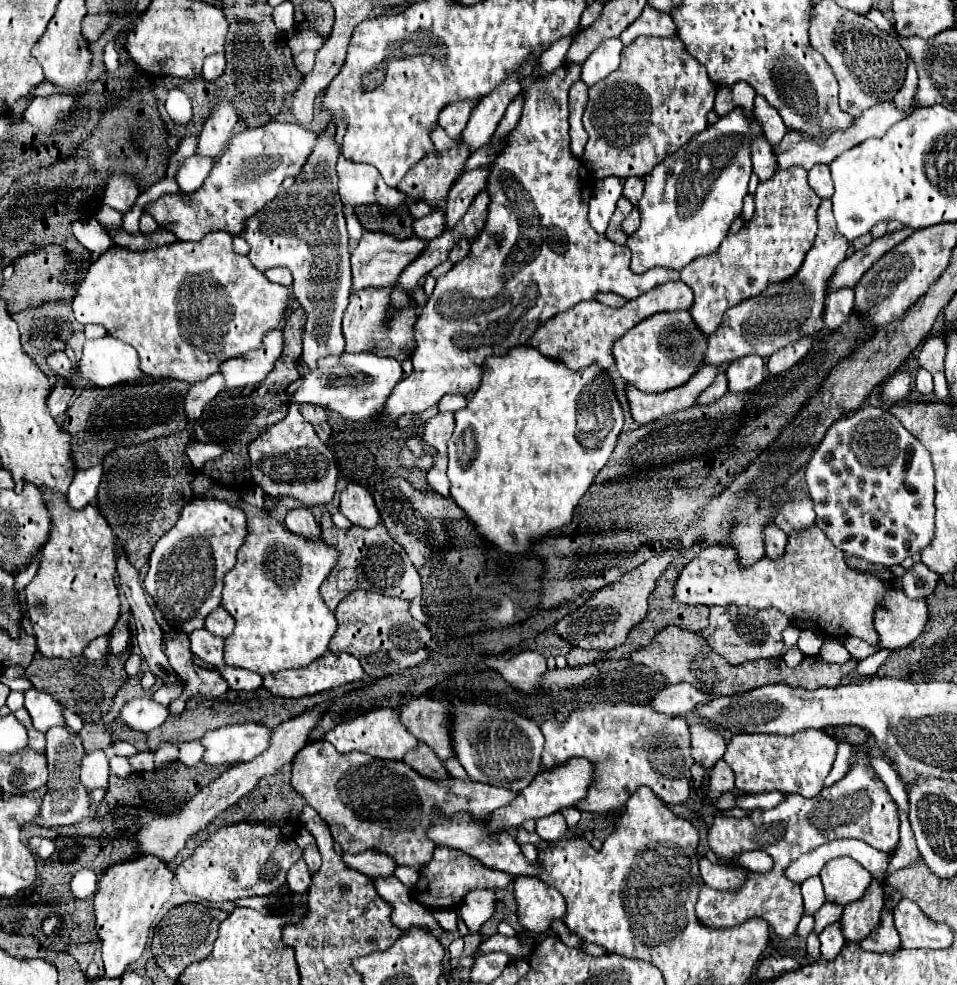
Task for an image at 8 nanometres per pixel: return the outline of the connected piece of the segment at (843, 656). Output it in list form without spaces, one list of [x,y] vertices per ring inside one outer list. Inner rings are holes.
[[[825,638],[819,655],[826,662],[838,664],[843,664],[853,658],[845,647],[833,638]]]

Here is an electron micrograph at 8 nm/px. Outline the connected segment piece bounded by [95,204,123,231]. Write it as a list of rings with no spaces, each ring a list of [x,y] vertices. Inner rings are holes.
[[[102,205],[95,215],[96,219],[104,225],[112,226],[117,231],[122,230],[121,217],[119,217],[119,212],[110,208],[107,205]]]

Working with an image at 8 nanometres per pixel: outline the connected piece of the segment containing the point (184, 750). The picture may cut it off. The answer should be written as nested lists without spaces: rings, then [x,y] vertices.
[[[199,741],[186,742],[179,745],[179,760],[185,766],[199,764],[203,754],[205,754],[205,746],[199,744]]]

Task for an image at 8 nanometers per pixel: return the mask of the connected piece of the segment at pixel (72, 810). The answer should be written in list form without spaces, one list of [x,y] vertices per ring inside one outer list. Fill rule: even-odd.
[[[51,728],[47,732],[47,764],[49,764],[49,790],[43,796],[39,808],[39,824],[45,828],[61,828],[65,824],[77,824],[89,814],[89,790],[79,782],[79,764],[83,758],[83,746],[71,728]]]

